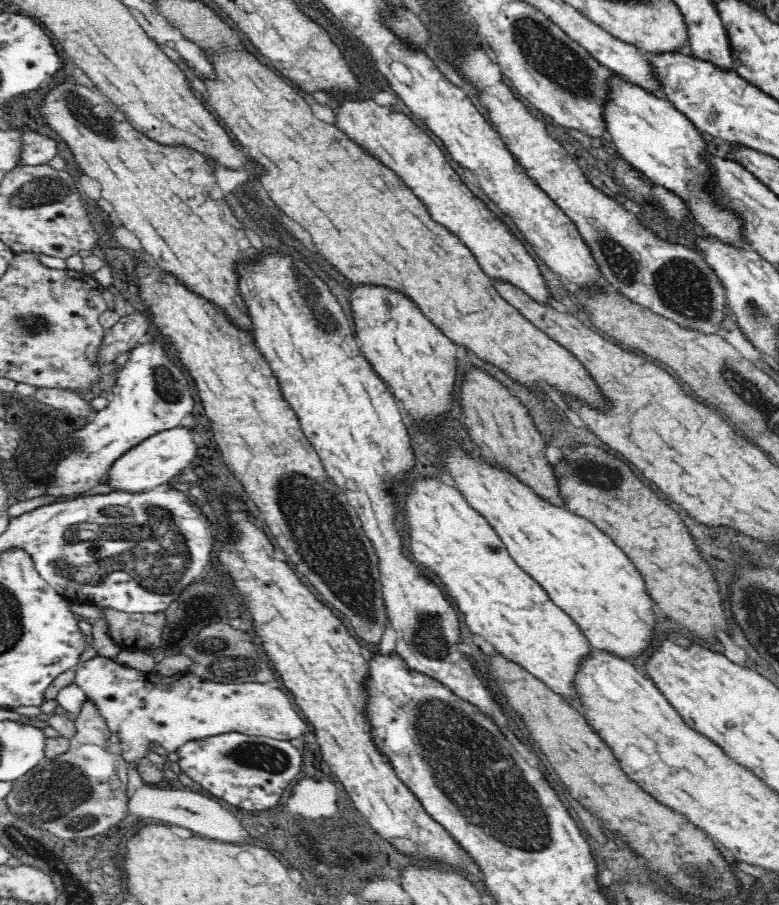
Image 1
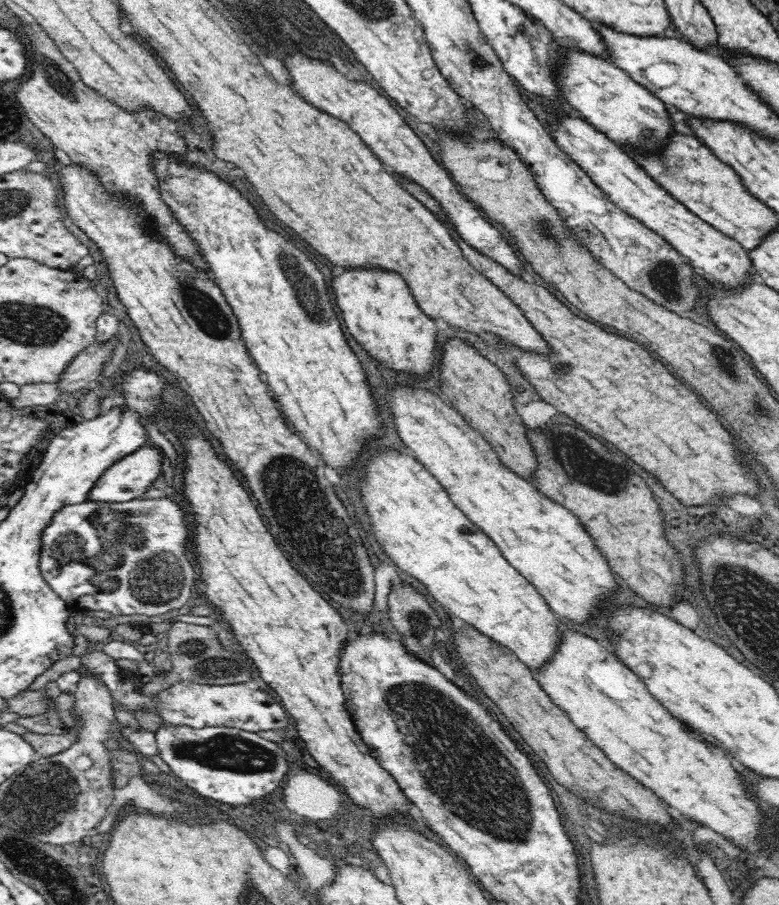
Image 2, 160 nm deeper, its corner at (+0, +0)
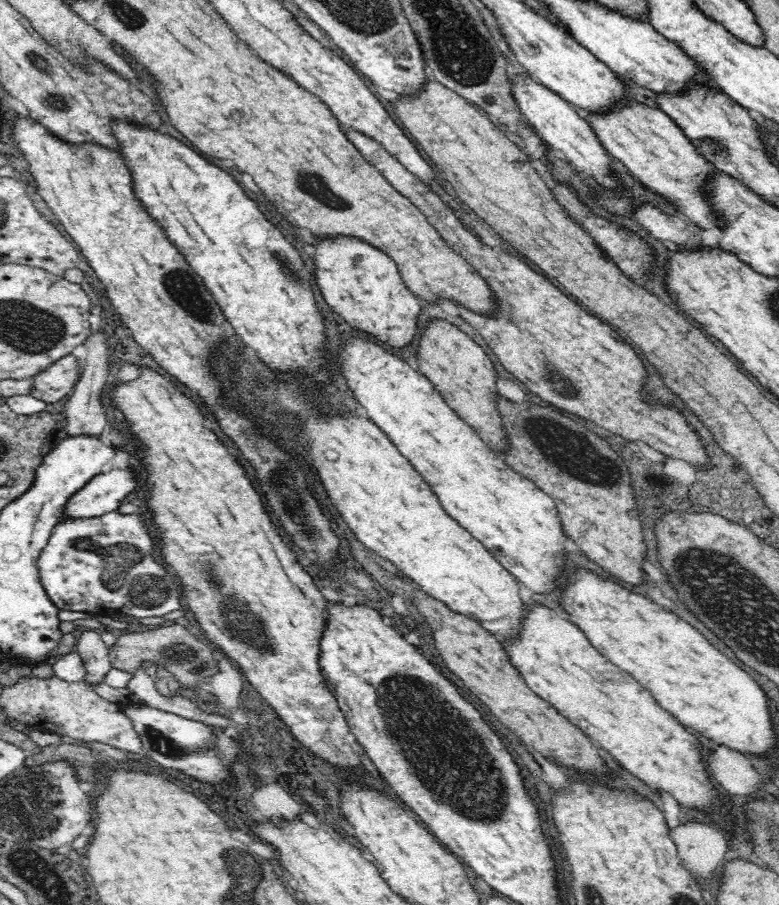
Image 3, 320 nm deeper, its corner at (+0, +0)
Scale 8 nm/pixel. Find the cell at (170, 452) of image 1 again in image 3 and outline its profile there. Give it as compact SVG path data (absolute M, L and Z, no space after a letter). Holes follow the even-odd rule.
M128 465L91 478L68 498L56 525L64 521L96 518L118 510L124 498L138 487L134 473Z

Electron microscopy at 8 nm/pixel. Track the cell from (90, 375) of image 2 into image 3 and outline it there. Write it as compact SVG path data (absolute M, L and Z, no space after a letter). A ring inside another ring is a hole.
M66 355L36 374L32 381L30 396L43 400L46 404L58 402L67 397L74 382L79 378L76 372L78 359L73 355Z

